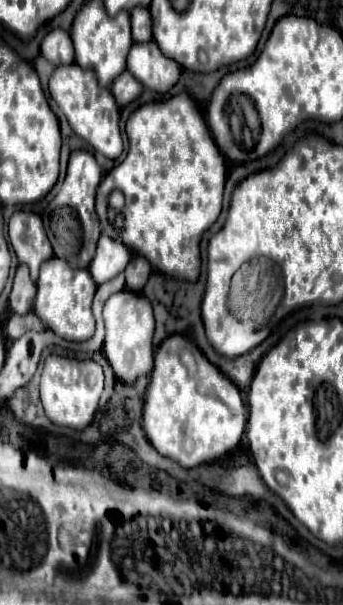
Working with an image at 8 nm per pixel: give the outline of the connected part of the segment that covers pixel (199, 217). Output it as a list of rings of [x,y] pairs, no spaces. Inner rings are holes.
[[[179,93],[167,101],[141,105],[129,117],[125,131],[129,137],[129,153],[115,169],[109,171],[109,175],[101,181],[97,189],[97,215],[103,233],[113,237],[113,241],[121,241],[133,253],[143,255],[157,271],[169,277],[197,281],[201,273],[201,235],[217,221],[223,205],[221,201],[225,187],[225,159],[221,157],[199,109],[187,93]],[[113,189],[123,191],[125,195],[125,221],[123,229],[119,231],[115,231],[113,225],[107,221],[107,199]]]

